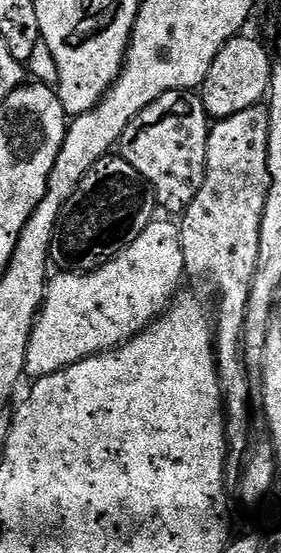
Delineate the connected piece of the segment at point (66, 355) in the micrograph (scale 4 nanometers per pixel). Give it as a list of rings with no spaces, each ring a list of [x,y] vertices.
[[[168,217],[153,218],[152,223],[146,225],[142,233],[138,233],[138,241],[134,241],[125,251],[115,255],[97,271],[53,274],[44,288],[44,303],[32,325],[32,336],[26,349],[24,375],[30,377],[29,380],[35,381],[53,375],[63,367],[89,359],[91,355],[101,355],[103,351],[111,351],[112,348],[125,343],[127,339],[132,339],[168,310],[168,304],[172,302],[178,291],[176,285],[184,278],[180,228]]]

